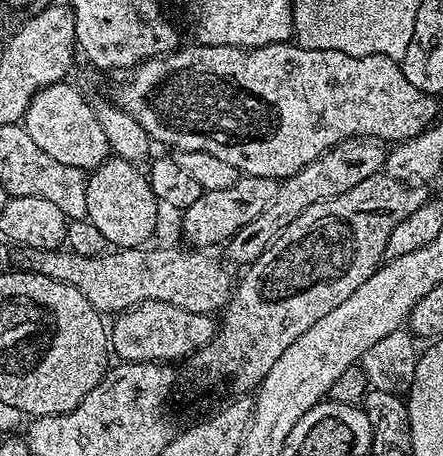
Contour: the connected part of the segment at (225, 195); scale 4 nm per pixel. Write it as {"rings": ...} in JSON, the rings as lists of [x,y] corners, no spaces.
{"rings":[[[241,175],[235,181],[235,185],[231,185],[227,189],[215,189],[214,191],[202,191],[199,201],[195,201],[186,209],[180,212],[181,231],[185,234],[186,244],[192,245],[197,249],[213,249],[218,245],[224,244],[239,229],[243,229],[243,225],[247,225],[251,221],[255,221],[255,217],[259,217],[259,213],[263,213],[263,209],[267,209],[267,205],[271,205],[271,201],[275,201],[275,193],[279,186],[278,180],[268,179],[267,177],[255,177],[254,175]]]}

